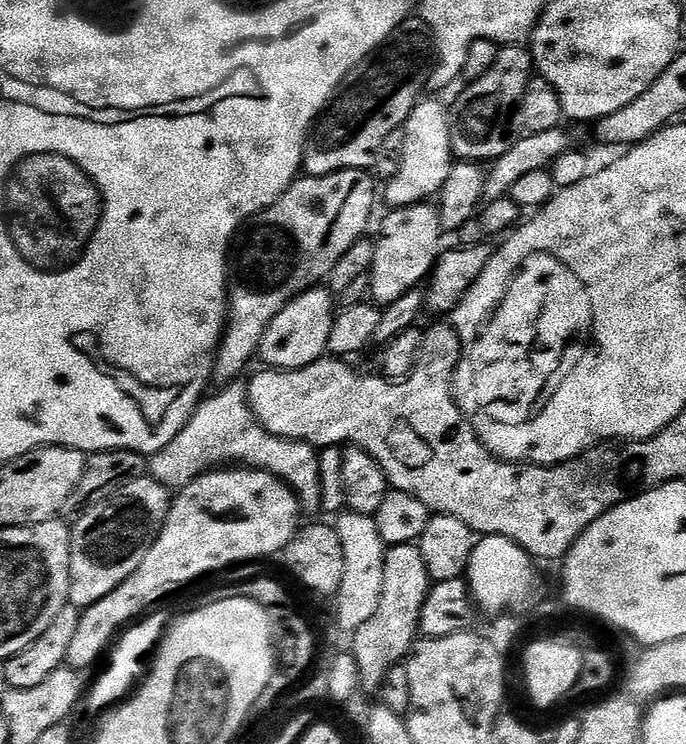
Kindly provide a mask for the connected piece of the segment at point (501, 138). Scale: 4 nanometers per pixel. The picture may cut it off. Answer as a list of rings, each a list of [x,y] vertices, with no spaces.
[[[504,46],[482,78],[471,81],[450,104],[448,125],[453,157],[460,162],[491,162],[502,158],[518,136],[520,103],[534,75],[532,53],[524,46]]]

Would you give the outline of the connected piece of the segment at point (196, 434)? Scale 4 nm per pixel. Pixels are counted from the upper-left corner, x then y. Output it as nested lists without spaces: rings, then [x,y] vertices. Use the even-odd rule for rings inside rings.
[[[233,382],[223,385],[219,390],[221,392],[213,391],[205,395],[193,410],[186,426],[161,452],[151,453],[148,461],[151,479],[166,489],[179,490],[205,472],[221,466],[247,466],[257,472],[268,472],[271,476],[276,476],[296,495],[296,501],[305,517],[319,517],[320,452],[313,444],[287,440],[265,430],[256,421],[252,408],[248,405],[247,383]]]

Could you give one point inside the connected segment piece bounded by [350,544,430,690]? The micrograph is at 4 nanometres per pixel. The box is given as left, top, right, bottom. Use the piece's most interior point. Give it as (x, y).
(378, 646)

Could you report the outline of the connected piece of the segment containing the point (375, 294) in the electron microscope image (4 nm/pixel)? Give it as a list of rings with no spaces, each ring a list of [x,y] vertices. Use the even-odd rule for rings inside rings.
[[[431,203],[394,208],[387,214],[380,236],[375,237],[376,249],[370,273],[370,296],[380,306],[398,302],[402,294],[420,288],[432,275],[432,268],[442,255],[440,213]]]

